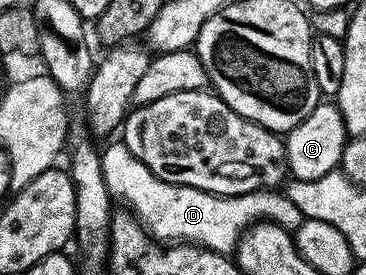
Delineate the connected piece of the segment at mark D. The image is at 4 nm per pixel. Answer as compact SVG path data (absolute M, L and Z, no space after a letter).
M122 141L111 142L115 143L109 144L107 148L104 146L101 151L105 185L108 187L108 192L118 202L119 199L123 202L120 204L130 208L135 218L143 224L143 228L156 240L194 243L201 247L208 247L210 251L231 253L239 246L239 238L243 232L257 223L276 223L279 227L284 227L292 233L298 231L299 226L303 224L304 217L301 209L297 209L297 205L293 205L293 201L289 201L289 197L282 190L268 189L244 195L214 195L201 189L173 185L169 181L161 181L161 177L154 175L141 160L133 157L133 153L129 153L129 149Z

